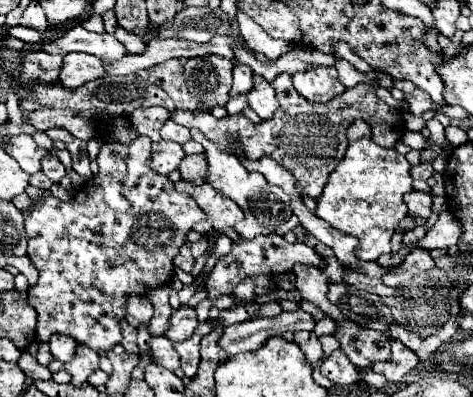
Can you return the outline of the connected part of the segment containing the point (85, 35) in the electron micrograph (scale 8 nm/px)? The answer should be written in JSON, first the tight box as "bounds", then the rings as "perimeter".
{"bounds":[42,24,127,60],"perimeter":[[[81,24],[69,28],[67,34],[48,42],[42,49],[50,54],[69,54],[69,52],[87,52],[99,60],[121,60],[127,56],[125,46],[111,34],[95,34],[85,30]]]}

